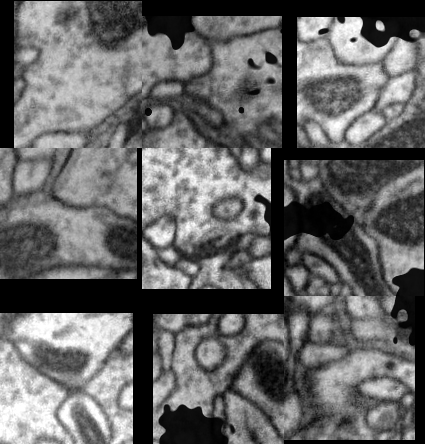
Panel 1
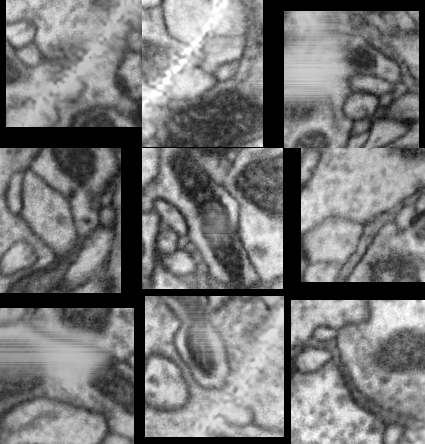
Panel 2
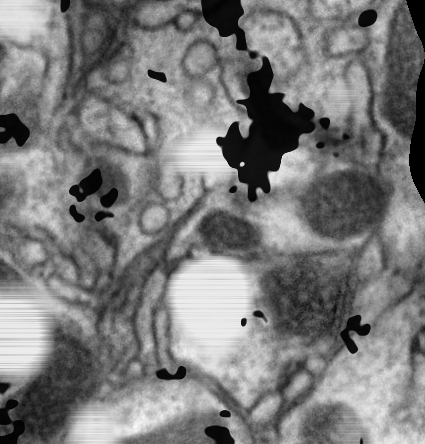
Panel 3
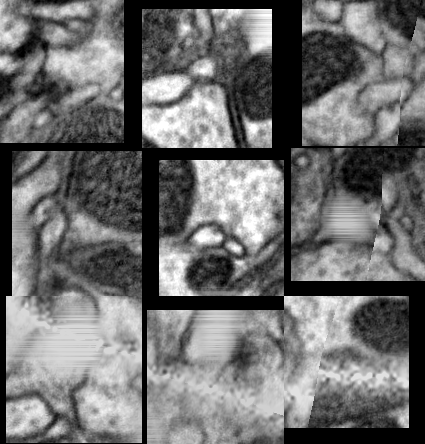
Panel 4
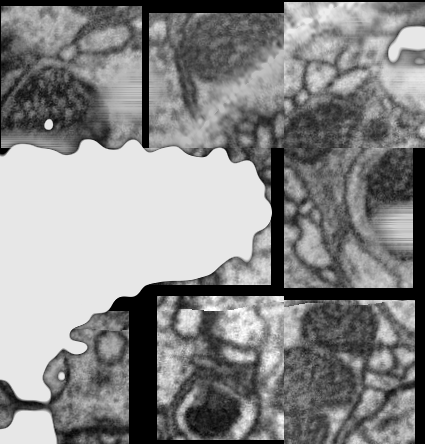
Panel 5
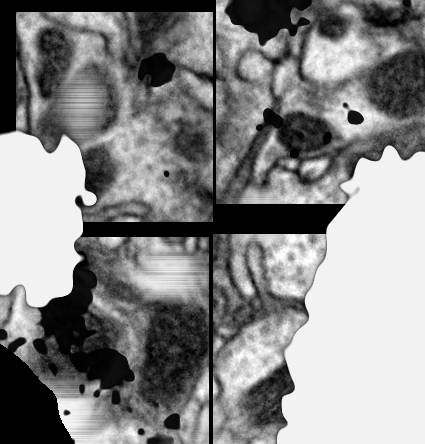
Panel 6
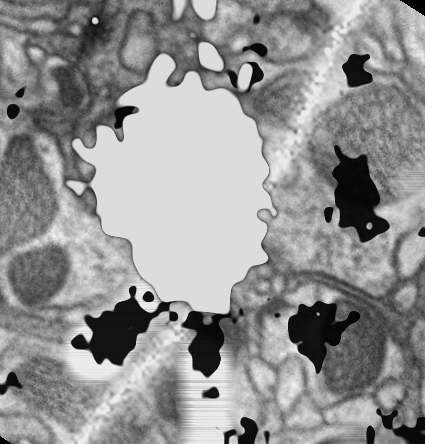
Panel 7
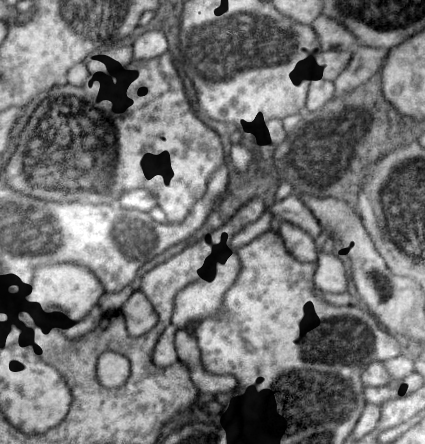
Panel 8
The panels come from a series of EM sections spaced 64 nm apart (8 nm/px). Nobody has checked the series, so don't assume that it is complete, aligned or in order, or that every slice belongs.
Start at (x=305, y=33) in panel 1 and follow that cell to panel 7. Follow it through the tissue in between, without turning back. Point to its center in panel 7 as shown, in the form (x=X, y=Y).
(x=389, y=394)

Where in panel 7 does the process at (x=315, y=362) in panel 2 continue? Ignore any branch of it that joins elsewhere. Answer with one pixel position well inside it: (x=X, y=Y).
(x=403, y=297)

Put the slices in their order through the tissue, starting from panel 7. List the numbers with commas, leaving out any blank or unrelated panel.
7, 4, 5, 8, 6, 3, 2, 1

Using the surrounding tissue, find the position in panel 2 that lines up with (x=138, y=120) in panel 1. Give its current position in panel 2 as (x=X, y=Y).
(x=424, y=213)

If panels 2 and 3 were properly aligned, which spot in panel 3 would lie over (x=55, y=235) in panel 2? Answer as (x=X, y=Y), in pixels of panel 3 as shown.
(x=93, y=102)

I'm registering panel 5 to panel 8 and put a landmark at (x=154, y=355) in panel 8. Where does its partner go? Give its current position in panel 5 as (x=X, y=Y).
(x=182, y=319)

